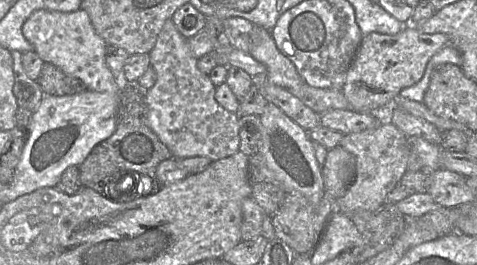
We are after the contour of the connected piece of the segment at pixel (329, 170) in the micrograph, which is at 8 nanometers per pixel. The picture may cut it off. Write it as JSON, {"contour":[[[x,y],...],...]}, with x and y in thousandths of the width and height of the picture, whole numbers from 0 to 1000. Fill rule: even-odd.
{"contour":[[[715,551],[688,566],[675,657],[681,725],[700,751],[717,743],[746,664],[744,589]]]}

